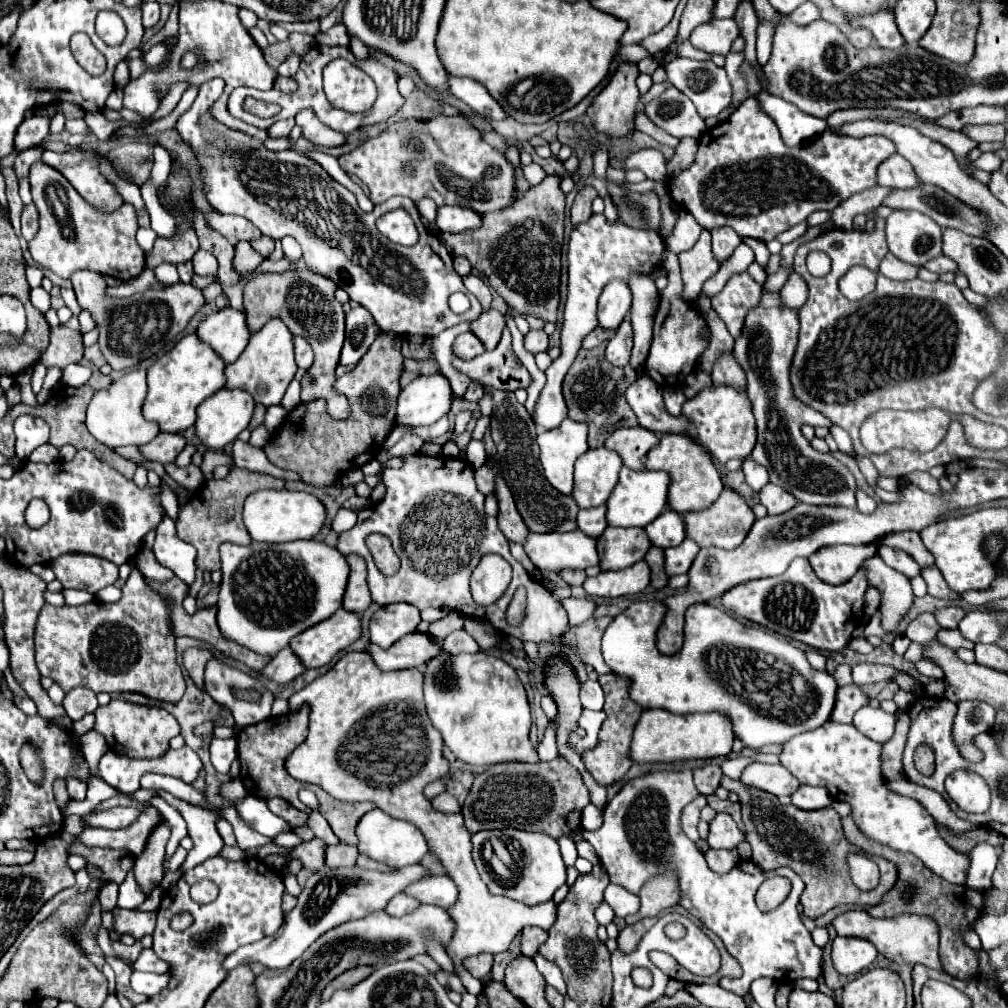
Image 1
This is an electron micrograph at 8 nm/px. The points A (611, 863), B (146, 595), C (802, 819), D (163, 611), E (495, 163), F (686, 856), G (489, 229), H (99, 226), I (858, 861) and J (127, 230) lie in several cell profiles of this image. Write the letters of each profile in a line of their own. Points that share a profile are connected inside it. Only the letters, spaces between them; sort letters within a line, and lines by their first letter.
A F
B D
C
E
G
H J
I

